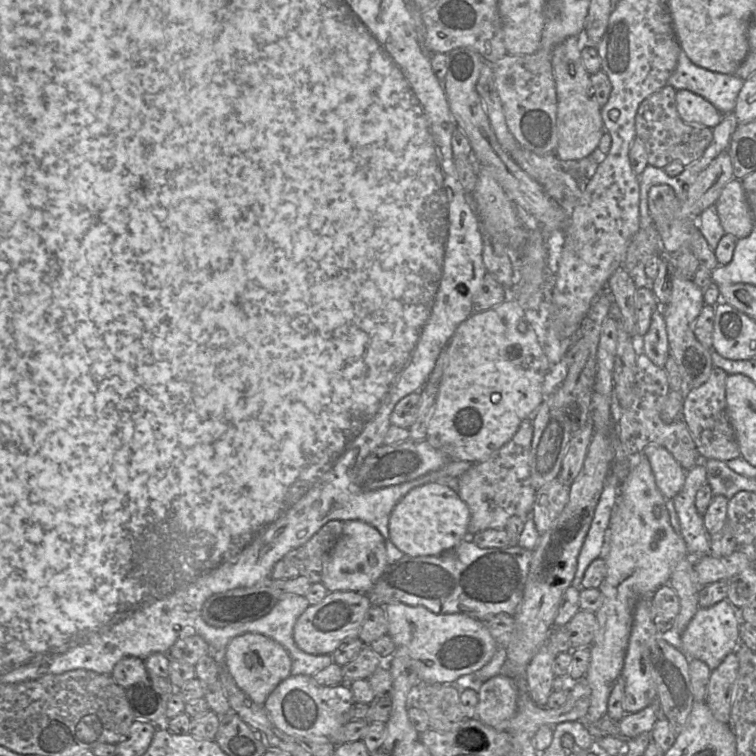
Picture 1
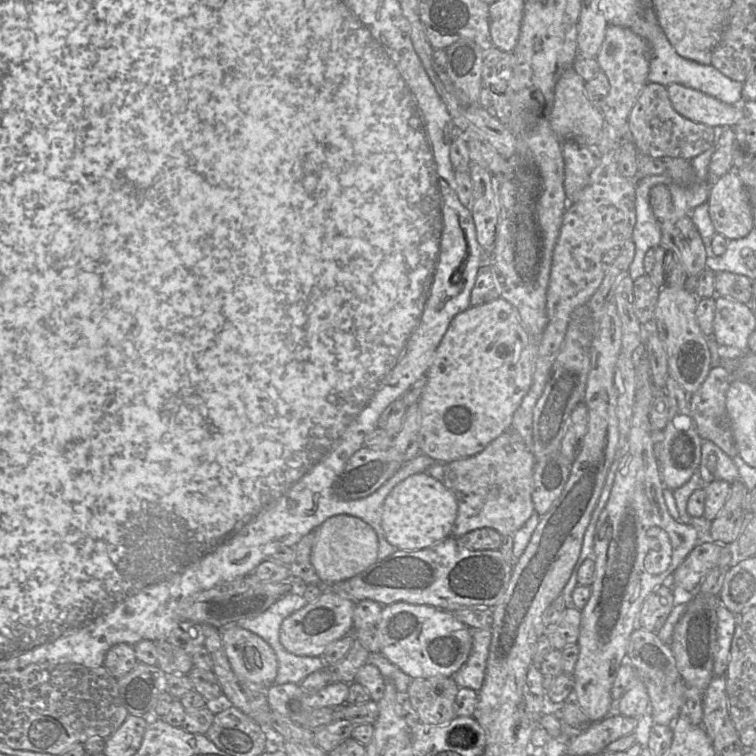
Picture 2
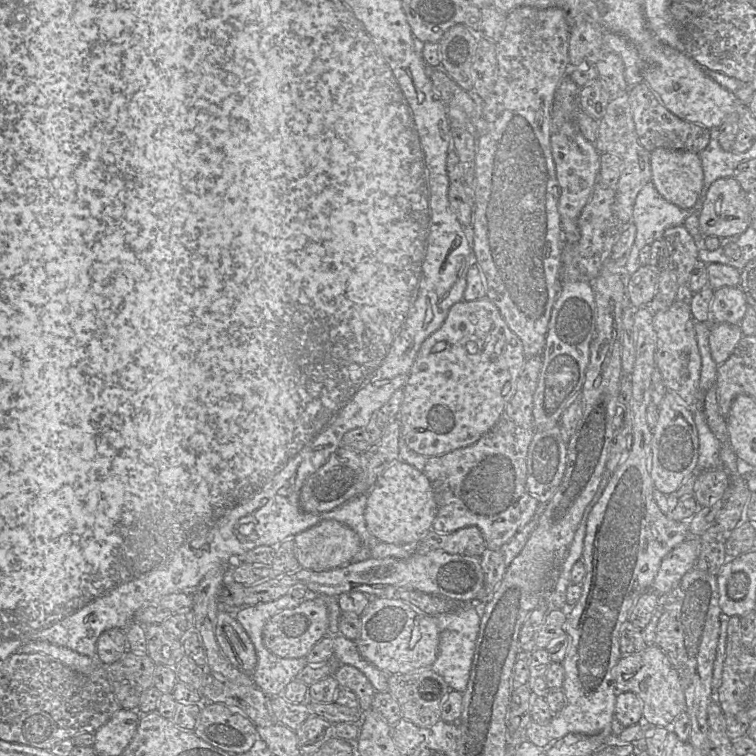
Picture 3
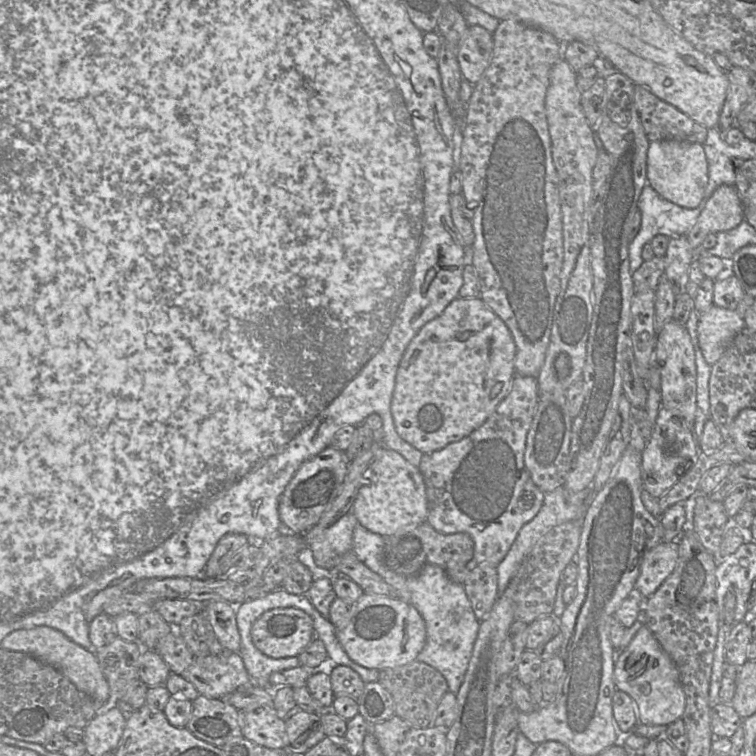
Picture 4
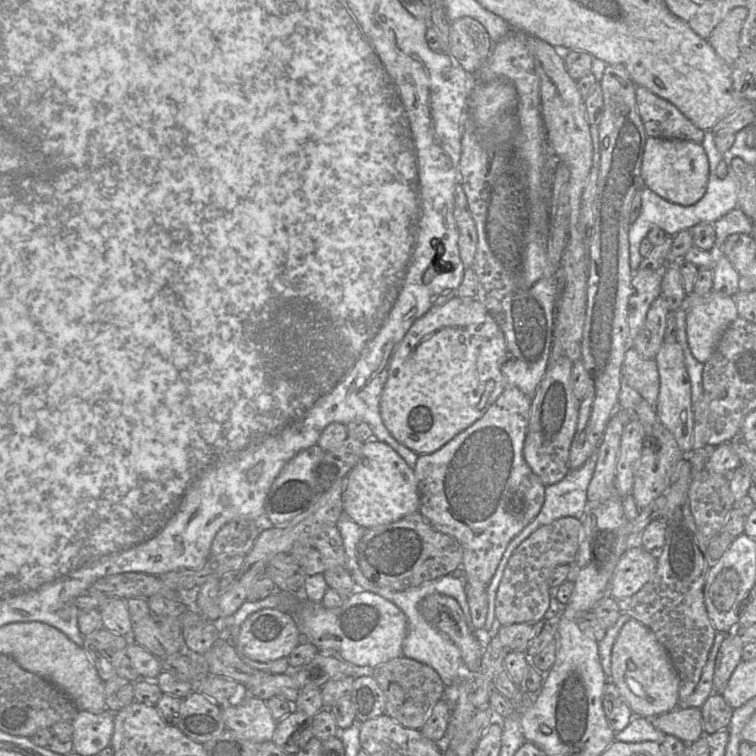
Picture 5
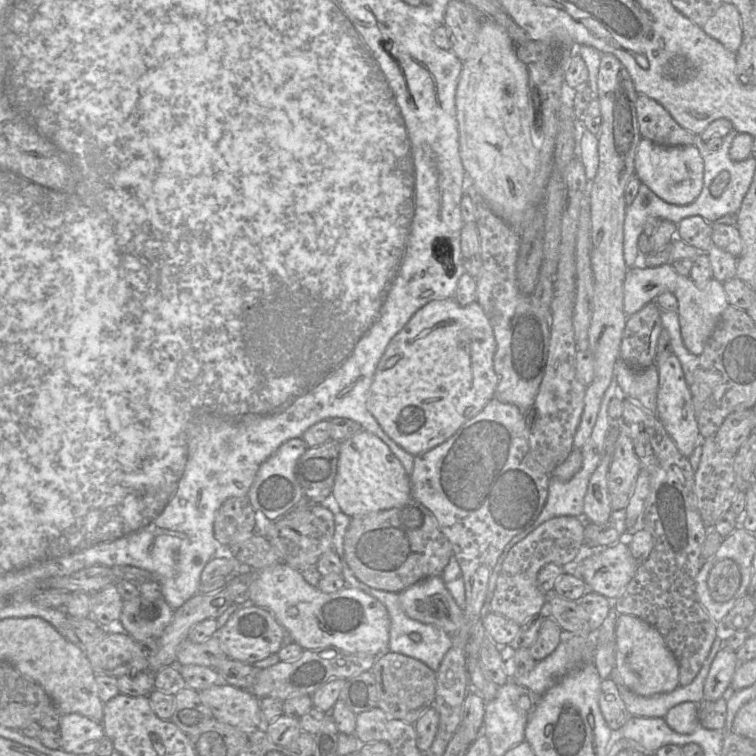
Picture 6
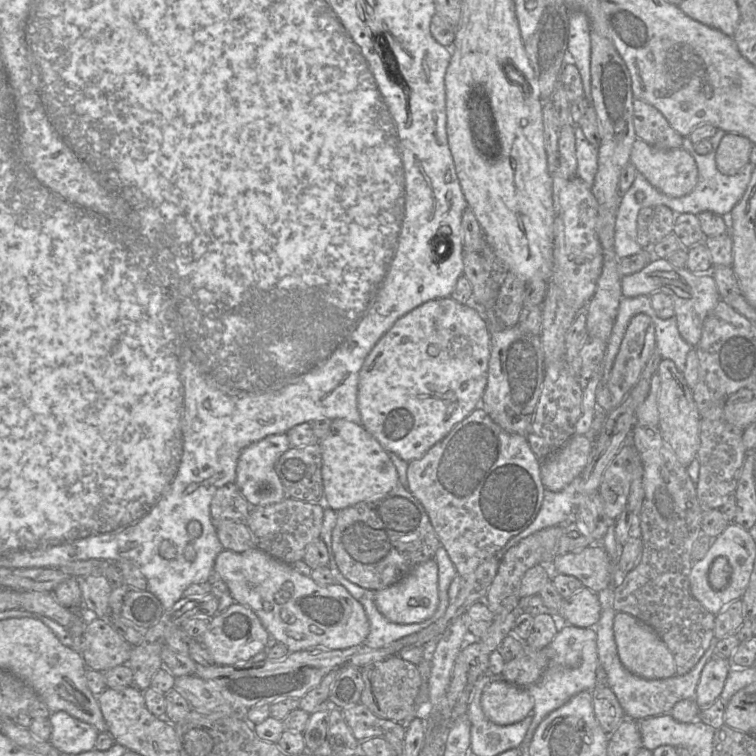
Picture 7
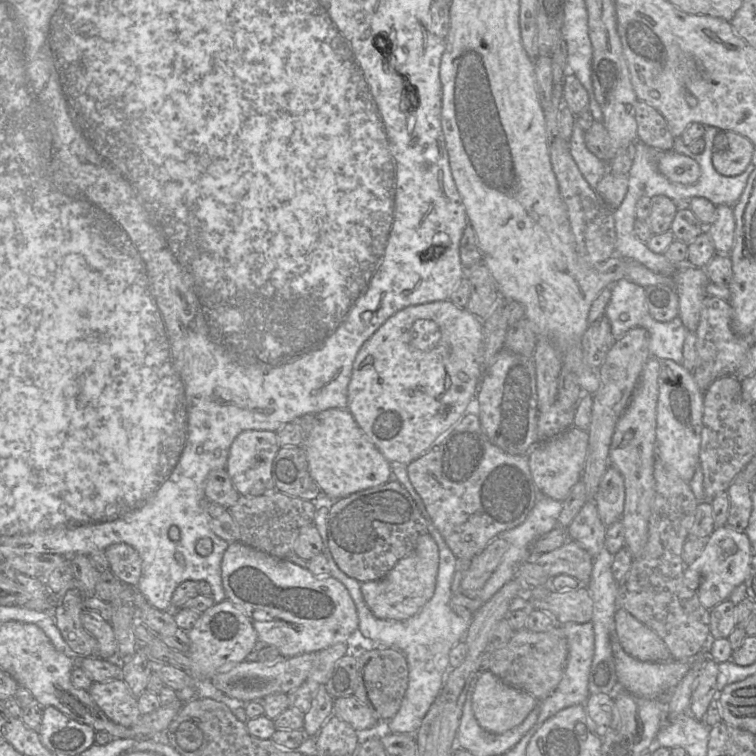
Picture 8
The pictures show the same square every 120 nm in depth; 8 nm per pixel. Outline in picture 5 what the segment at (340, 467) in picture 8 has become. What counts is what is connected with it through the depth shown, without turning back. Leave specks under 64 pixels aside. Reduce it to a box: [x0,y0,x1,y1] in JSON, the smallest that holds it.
[342,439,420,528]

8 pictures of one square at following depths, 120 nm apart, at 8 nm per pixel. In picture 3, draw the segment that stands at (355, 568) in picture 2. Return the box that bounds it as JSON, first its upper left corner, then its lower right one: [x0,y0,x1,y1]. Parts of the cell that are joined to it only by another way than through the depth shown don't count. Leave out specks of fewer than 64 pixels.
[291,519,362,571]

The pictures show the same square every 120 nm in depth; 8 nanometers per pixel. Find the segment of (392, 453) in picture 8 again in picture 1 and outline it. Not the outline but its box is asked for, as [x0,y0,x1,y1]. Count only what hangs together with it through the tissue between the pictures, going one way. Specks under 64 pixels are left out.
[426,297,551,464]

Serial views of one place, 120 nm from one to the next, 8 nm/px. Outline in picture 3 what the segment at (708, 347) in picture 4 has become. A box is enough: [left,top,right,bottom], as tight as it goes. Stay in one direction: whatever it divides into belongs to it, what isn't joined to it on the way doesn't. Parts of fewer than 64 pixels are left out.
[709,324,742,364]

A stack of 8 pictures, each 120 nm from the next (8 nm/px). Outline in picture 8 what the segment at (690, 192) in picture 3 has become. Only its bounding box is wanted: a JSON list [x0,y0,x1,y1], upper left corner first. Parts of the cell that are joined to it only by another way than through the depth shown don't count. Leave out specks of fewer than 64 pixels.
[657,150,701,185]

